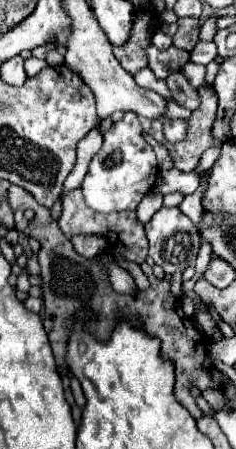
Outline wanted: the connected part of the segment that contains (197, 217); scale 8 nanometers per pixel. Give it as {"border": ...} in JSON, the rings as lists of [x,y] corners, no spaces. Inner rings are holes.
{"border":[[[211,169],[206,171],[203,181],[200,183],[198,189],[191,195],[184,197],[183,201],[179,205],[179,209],[189,218],[194,221],[194,224],[199,229],[199,223],[202,219],[202,197],[208,185],[208,179],[211,173]]]}

